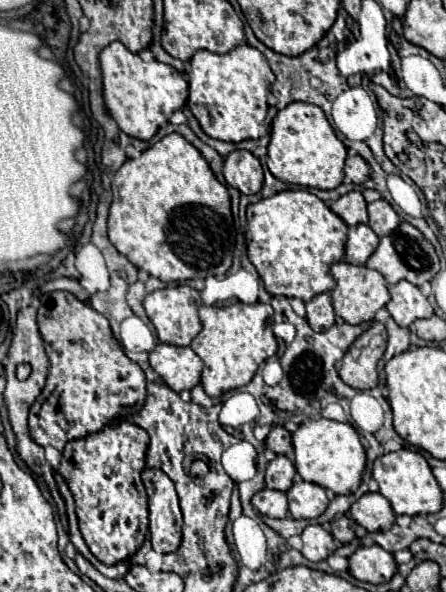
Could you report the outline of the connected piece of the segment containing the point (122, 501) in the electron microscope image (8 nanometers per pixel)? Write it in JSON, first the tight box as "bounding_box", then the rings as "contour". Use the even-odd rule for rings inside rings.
{"bounding_box":[58,418,148,564],"contour":[[[120,418],[118,422],[108,422],[96,434],[70,440],[62,450],[58,470],[76,500],[80,532],[90,552],[104,564],[128,560],[148,534],[148,500],[140,480],[148,440],[146,430]]]}

